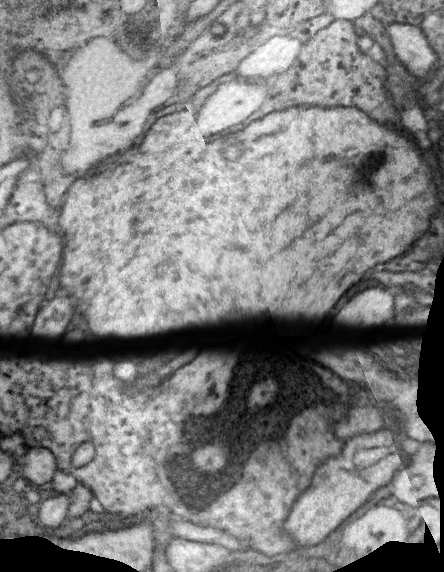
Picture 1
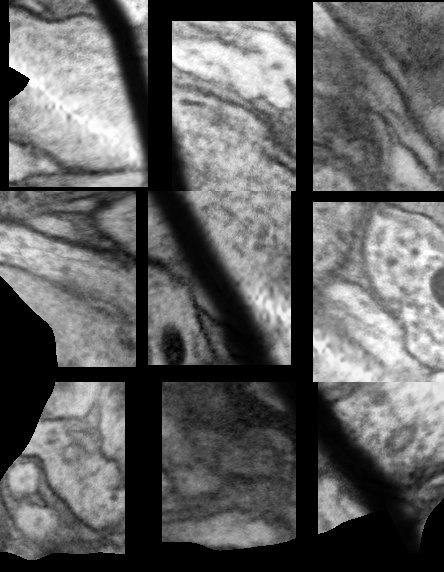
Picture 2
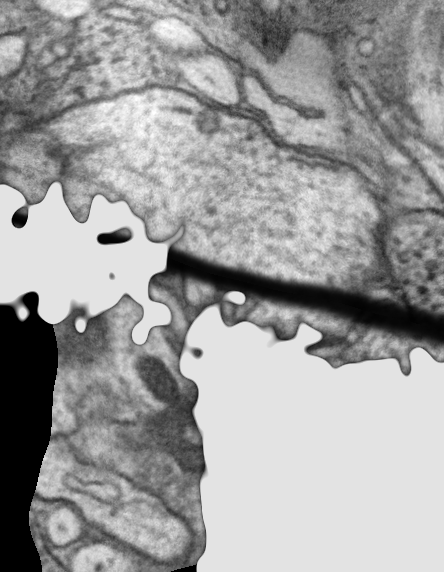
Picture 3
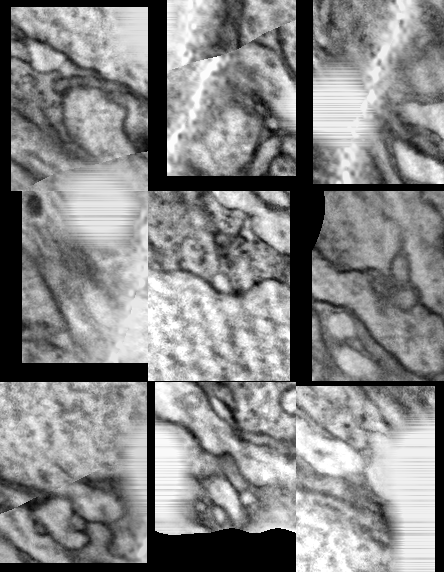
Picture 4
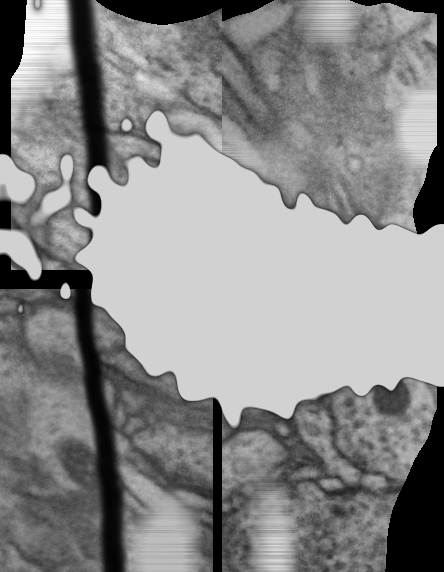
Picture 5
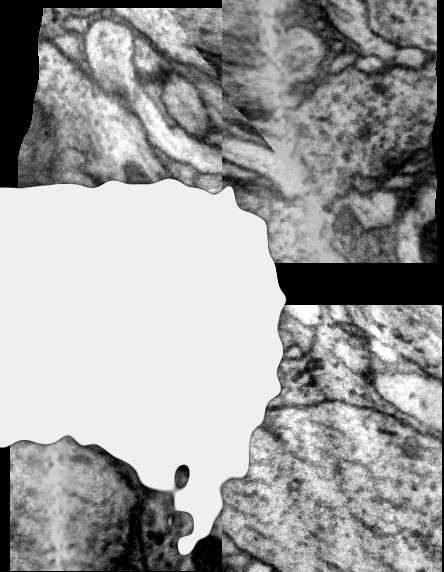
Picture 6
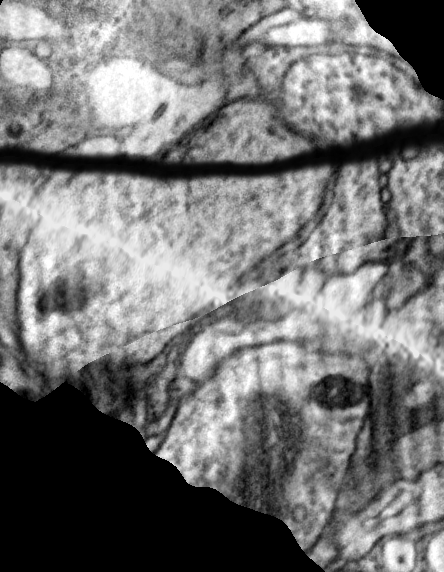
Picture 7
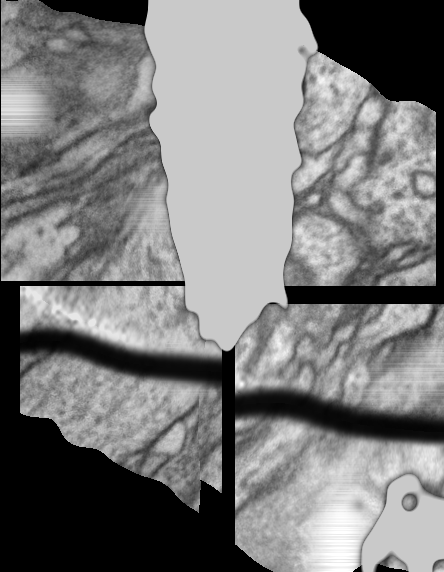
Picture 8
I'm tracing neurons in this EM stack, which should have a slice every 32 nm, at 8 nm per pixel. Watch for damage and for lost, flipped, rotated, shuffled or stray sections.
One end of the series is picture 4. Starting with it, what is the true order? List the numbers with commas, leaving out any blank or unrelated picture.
4, 8, 2, 6, 5, 3, 1, 7

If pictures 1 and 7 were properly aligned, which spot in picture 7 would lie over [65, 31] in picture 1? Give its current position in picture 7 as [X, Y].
[97, 38]

